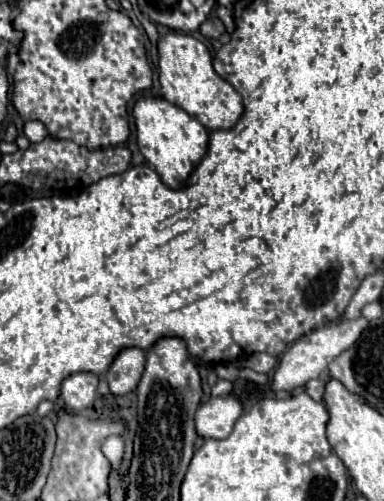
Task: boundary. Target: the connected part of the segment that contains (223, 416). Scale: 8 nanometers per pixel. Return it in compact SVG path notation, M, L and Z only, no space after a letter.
M236 395L212 397L200 405L196 415L196 431L206 439L226 439L244 407Z

